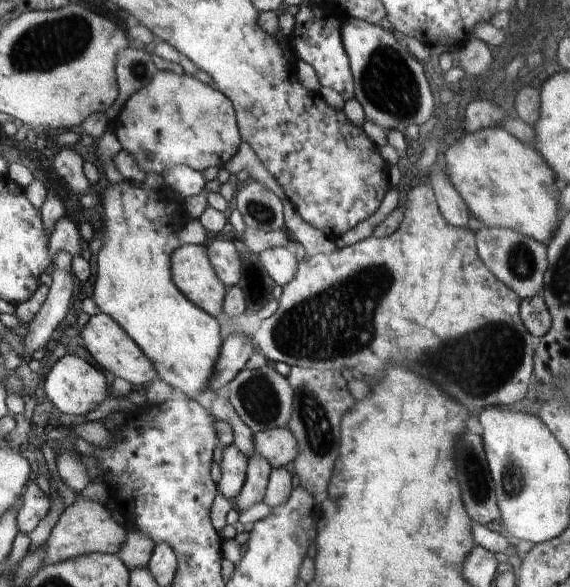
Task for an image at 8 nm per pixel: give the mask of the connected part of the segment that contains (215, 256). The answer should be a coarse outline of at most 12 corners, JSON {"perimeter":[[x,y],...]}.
{"perimeter":[[218,238],[205,247],[225,286],[241,278],[239,253],[232,241]]}

